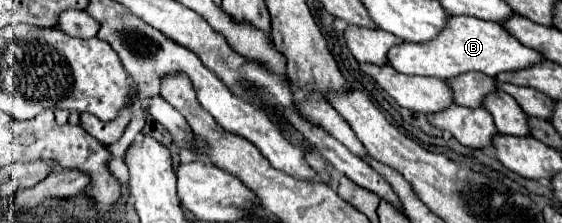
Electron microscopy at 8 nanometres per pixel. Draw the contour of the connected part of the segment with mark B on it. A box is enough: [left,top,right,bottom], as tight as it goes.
[388,16,542,80]

